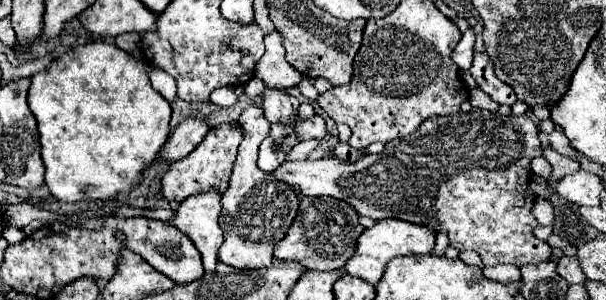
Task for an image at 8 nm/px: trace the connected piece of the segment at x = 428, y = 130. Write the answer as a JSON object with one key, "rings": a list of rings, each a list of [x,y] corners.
{"rings":[[[472,109],[468,113],[448,117],[430,117],[418,131],[390,141],[382,153],[368,155],[356,163],[342,163],[338,159],[318,159],[318,161],[284,161],[272,171],[274,179],[300,189],[308,197],[336,197],[348,201],[360,215],[372,219],[404,219],[410,223],[420,223],[432,231],[446,231],[450,243],[462,251],[472,249],[482,257],[486,267],[512,263],[524,267],[528,263],[548,261],[552,249],[546,241],[538,239],[532,229],[538,225],[530,213],[536,195],[528,187],[530,161],[542,155],[542,145],[538,139],[538,129],[528,115],[520,117],[500,117],[492,111]]]}

